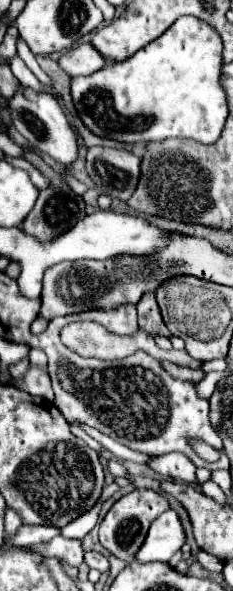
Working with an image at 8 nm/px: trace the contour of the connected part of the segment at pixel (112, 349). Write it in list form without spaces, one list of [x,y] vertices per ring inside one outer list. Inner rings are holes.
[[[80,321],[80,323],[70,323],[62,329],[62,341],[66,347],[70,347],[72,351],[80,353],[82,357],[96,357],[96,359],[124,359],[136,351],[146,351],[148,355],[156,357],[156,359],[162,359],[162,361],[170,361],[170,363],[176,363],[176,365],[184,365],[184,367],[200,367],[202,363],[198,363],[196,359],[190,359],[190,355],[186,351],[162,351],[154,339],[150,335],[146,335],[146,331],[142,327],[138,327],[138,331],[134,335],[126,335],[126,337],[120,337],[120,335],[114,335],[110,331],[106,331],[102,325],[98,323],[92,323],[92,321]]]

